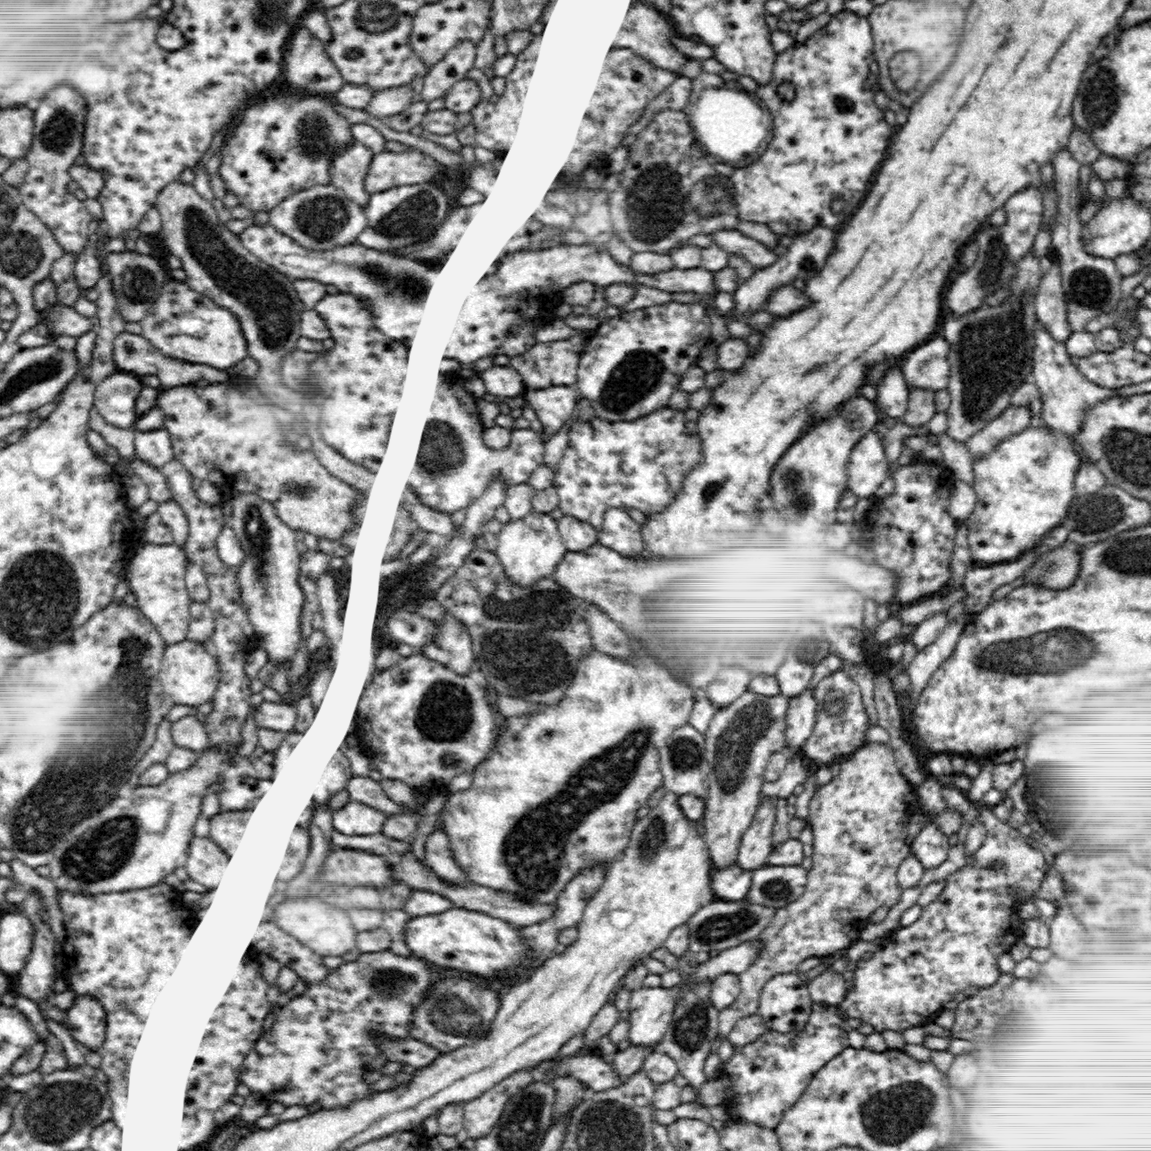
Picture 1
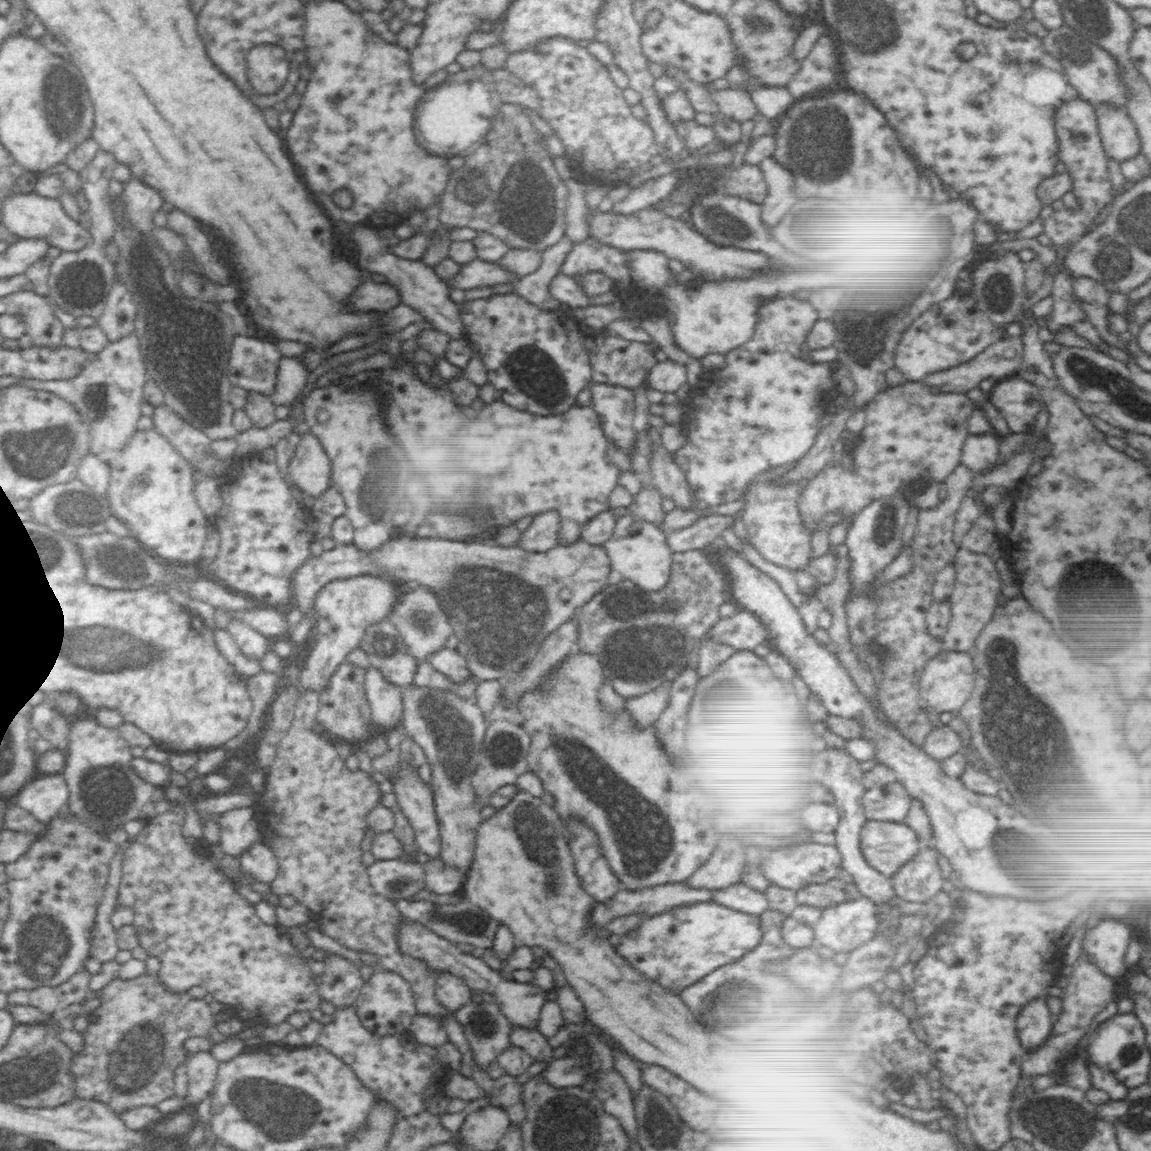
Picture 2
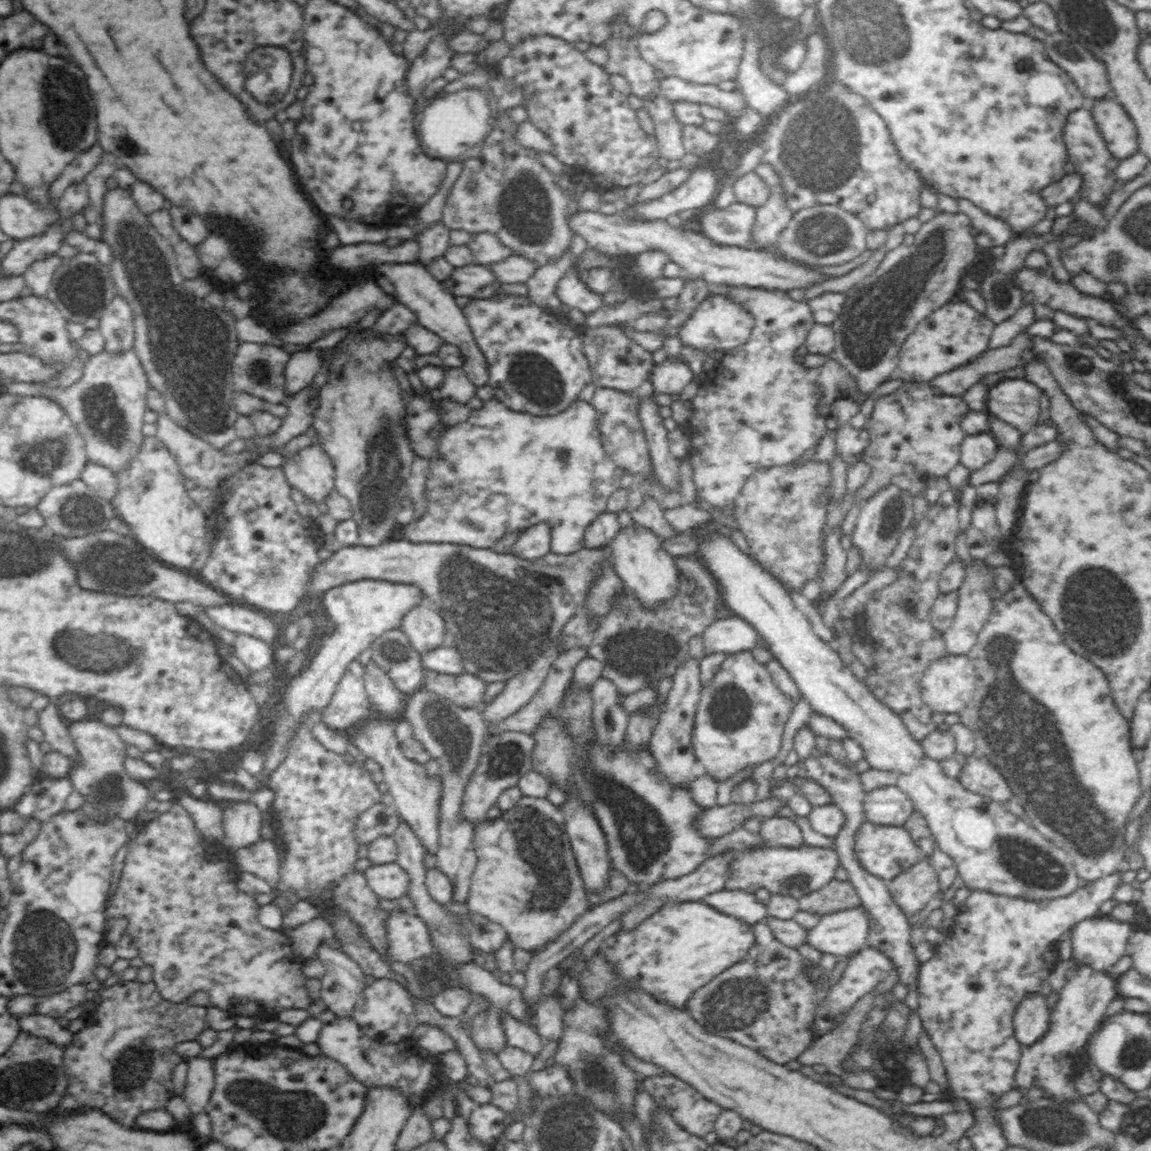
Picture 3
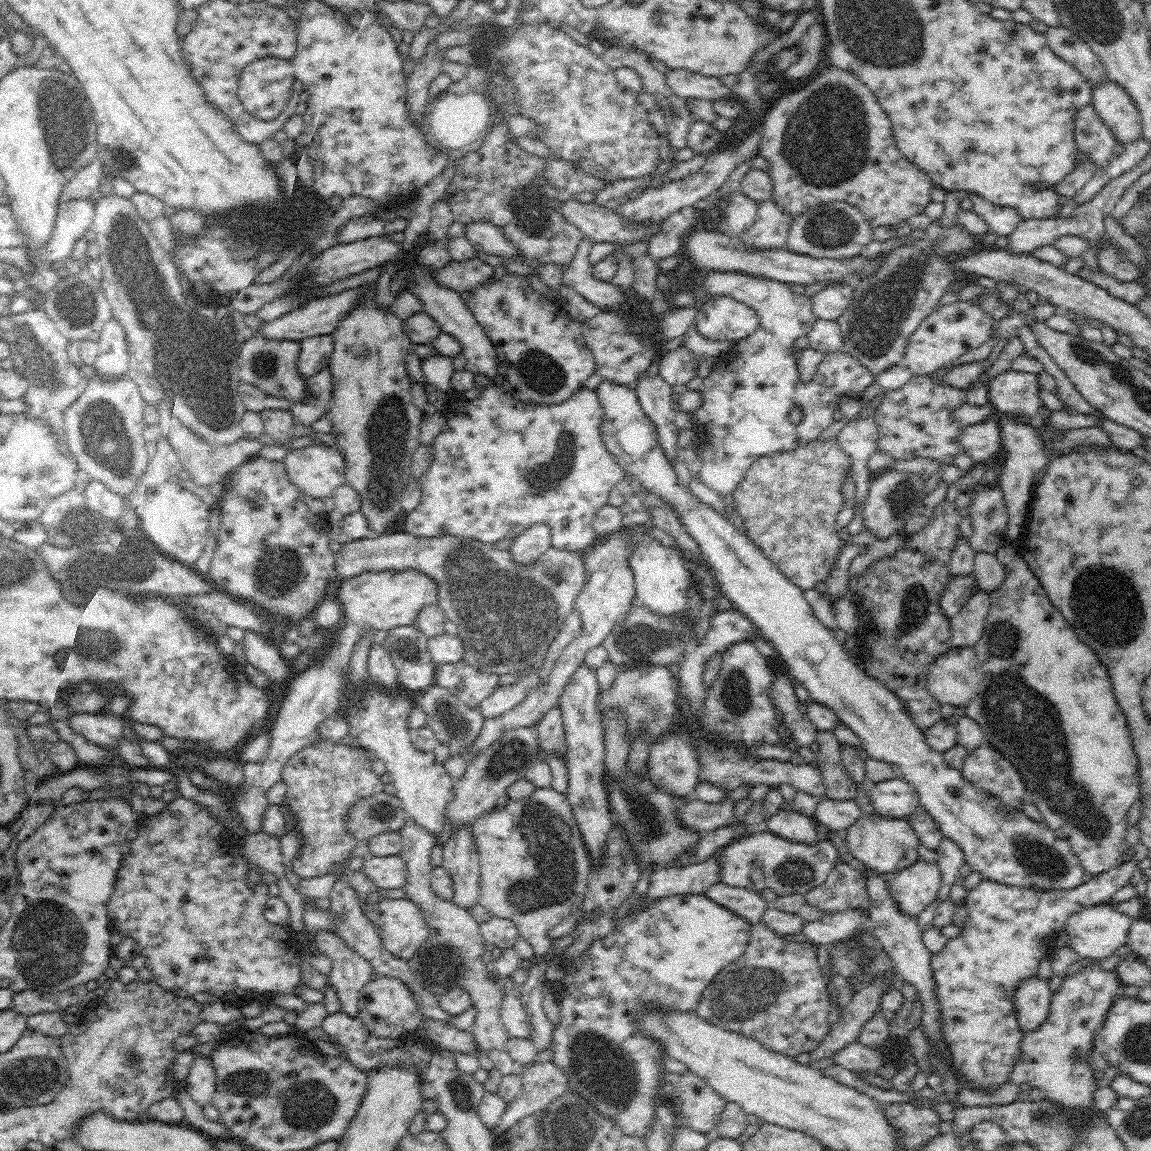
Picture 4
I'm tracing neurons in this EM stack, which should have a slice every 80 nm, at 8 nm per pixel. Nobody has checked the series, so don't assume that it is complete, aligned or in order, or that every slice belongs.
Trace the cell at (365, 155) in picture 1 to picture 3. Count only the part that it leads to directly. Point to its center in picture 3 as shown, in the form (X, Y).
(774, 216)

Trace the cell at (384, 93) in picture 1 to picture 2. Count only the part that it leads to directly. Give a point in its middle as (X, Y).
(735, 103)

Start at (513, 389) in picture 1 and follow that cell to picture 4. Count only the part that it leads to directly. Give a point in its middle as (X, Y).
(679, 367)

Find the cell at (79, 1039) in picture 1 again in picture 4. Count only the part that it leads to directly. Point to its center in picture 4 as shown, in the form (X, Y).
(1032, 1002)

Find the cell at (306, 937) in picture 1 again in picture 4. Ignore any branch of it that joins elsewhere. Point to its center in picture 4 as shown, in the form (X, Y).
(835, 928)

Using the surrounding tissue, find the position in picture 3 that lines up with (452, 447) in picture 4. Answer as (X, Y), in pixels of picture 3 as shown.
(448, 457)

